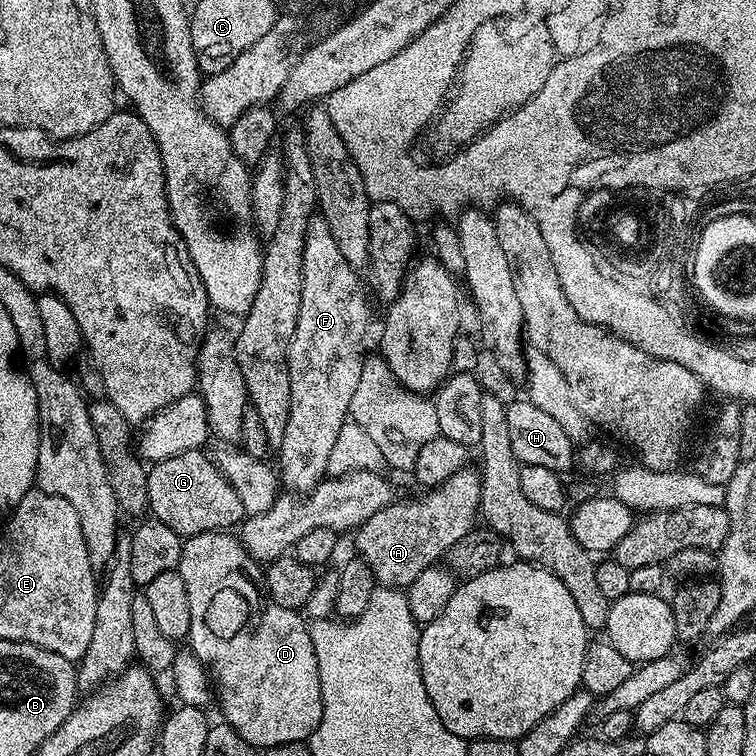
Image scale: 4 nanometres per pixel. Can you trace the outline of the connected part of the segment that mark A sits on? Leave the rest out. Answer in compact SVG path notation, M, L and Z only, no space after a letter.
M465 466L462 470L450 474L446 482L423 494L425 496L421 500L393 499L392 503L378 510L378 514L371 516L361 528L355 529L354 537L356 536L356 548L360 551L357 552L359 559L364 560L366 566L370 566L377 585L397 590L407 589L408 584L414 582L418 574L422 574L422 570L439 565L447 557L450 546L454 546L458 538L466 538L466 534L472 531L477 523L482 482L475 467Z

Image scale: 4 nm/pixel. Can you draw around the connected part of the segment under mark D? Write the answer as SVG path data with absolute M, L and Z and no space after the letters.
M227 531L203 532L197 536L189 536L183 541L180 550L179 574L182 582L186 582L186 598L190 598L190 630L186 637L187 647L197 656L204 667L207 669L209 681L214 685L214 696L220 700L220 712L223 723L231 726L246 742L250 742L257 750L282 746L286 742L304 742L312 735L313 730L322 722L322 690L320 689L320 679L318 678L318 658L314 654L314 642L308 633L309 625L305 617L295 608L278 606L275 602L268 599L262 591L261 585L256 584L247 576L246 573L240 572L236 564L231 564L228 560L245 560L249 559L248 551L244 549L243 544L235 535Z

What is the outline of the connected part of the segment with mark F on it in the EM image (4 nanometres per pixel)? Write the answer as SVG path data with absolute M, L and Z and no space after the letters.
M317 214L312 217L310 226L306 230L306 246L302 254L302 304L298 306L298 326L294 326L294 338L290 338L288 347L288 373L290 374L290 418L286 418L286 434L282 434L282 446L278 449L280 464L278 463L278 475L281 485L289 493L307 494L320 484L321 480L328 476L328 463L330 462L330 450L338 439L338 430L349 419L348 407L350 398L354 398L354 390L358 390L358 378L362 378L362 366L364 356L360 347L364 344L364 335L368 332L368 302L364 298L364 292L360 289L360 280L357 269L342 258L342 250L338 250L338 242L334 242L334 234L330 234L330 226L326 226L323 216Z

